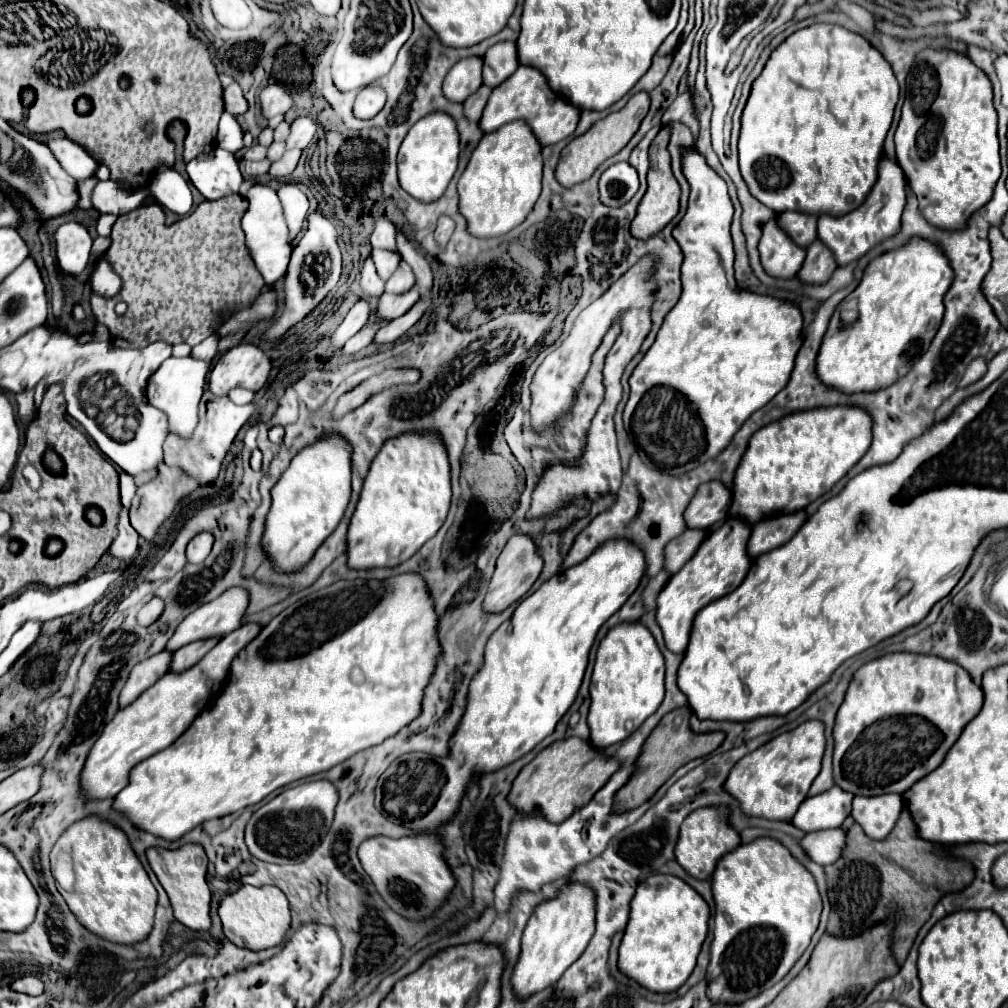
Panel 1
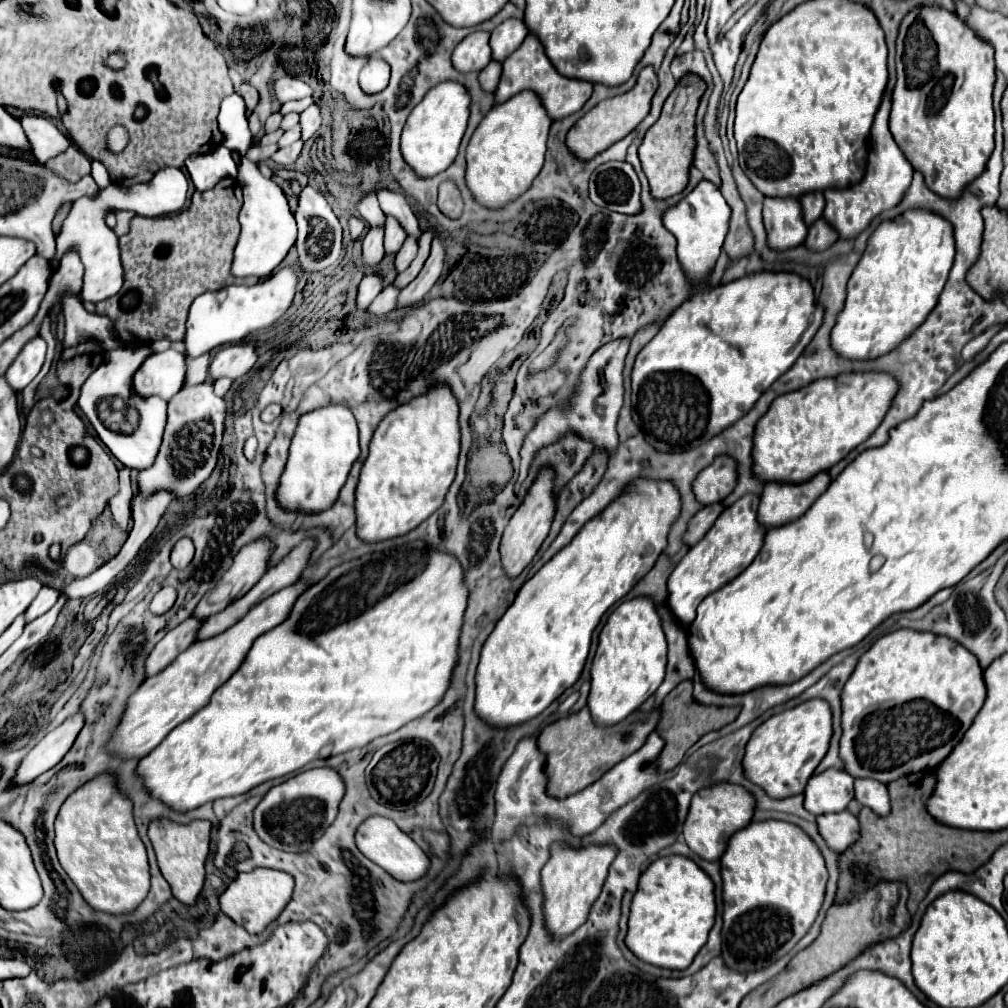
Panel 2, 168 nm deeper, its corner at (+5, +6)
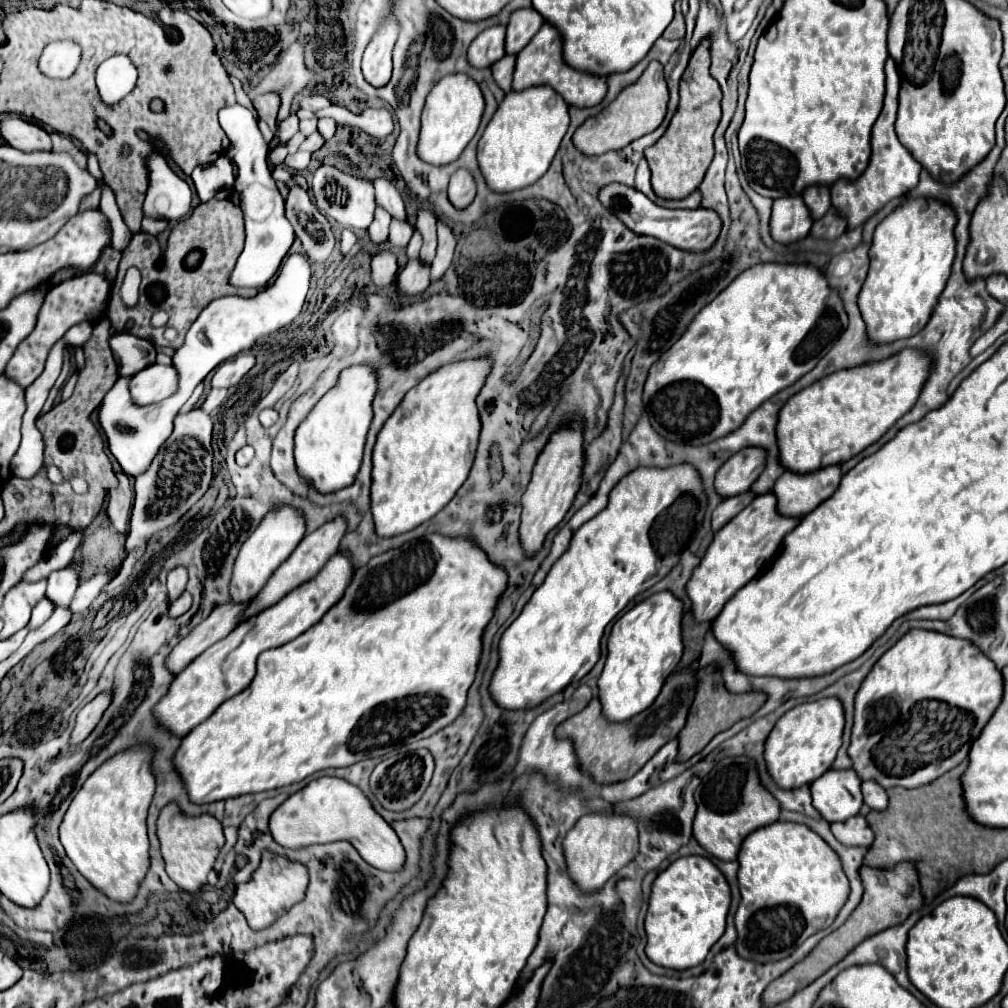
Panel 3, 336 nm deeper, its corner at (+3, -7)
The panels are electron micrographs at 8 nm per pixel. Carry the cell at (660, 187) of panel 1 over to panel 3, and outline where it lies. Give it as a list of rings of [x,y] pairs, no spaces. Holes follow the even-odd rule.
[[[703,38],[691,54],[689,66],[681,78],[681,100],[667,132],[645,150],[645,158],[651,166],[651,184],[657,196],[669,200],[681,200],[689,196],[701,184],[711,160],[713,160],[713,132],[721,120],[721,88],[709,72],[711,54],[709,38]]]

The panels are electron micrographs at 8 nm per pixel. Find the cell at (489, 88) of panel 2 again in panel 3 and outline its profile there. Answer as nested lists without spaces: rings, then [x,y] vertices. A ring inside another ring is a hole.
[[[505,54],[501,60],[497,60],[497,62],[493,64],[493,78],[495,78],[495,82],[497,82],[505,92],[511,90],[513,70],[515,70],[515,56],[511,56],[511,54]]]

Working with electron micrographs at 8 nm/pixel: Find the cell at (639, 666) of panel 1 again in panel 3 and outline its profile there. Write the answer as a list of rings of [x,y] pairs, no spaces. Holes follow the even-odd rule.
[[[661,590],[635,604],[613,624],[607,642],[609,656],[599,678],[599,698],[611,722],[633,718],[633,714],[653,704],[653,698],[657,698],[665,678],[677,668],[683,654],[681,620],[683,602],[669,590]]]

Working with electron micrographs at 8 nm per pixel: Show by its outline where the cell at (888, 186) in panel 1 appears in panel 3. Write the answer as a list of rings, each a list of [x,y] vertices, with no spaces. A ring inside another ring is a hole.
[[[889,58],[887,64],[885,64],[885,76],[887,76],[885,104],[883,104],[883,110],[881,110],[875,126],[873,126],[873,132],[871,132],[871,148],[873,148],[873,154],[871,154],[869,166],[861,174],[861,178],[857,178],[857,180],[845,180],[845,178],[841,178],[841,180],[837,180],[831,186],[831,202],[833,202],[833,206],[837,208],[839,214],[845,214],[845,218],[849,222],[849,228],[861,226],[881,206],[885,206],[893,198],[899,198],[899,196],[907,194],[919,182],[921,164],[899,142],[899,138],[897,138],[895,132],[901,76],[899,76],[899,68],[893,62],[893,58]]]

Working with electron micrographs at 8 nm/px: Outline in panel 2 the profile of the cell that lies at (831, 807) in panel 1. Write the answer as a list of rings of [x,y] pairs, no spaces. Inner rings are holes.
[[[835,769],[813,775],[803,793],[805,809],[813,815],[845,811],[847,803],[853,799],[853,781],[851,775]]]

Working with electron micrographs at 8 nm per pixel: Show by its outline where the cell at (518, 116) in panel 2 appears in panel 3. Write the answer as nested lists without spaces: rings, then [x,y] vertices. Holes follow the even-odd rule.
[[[531,86],[521,92],[509,90],[477,146],[477,160],[487,186],[495,192],[513,192],[537,182],[547,172],[567,128],[569,104],[551,86]]]

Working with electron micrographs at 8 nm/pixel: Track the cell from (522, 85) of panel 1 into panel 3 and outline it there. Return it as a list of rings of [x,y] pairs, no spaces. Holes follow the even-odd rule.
[[[545,22],[541,30],[533,36],[533,40],[517,54],[517,66],[515,66],[515,76],[513,76],[513,90],[525,90],[529,86],[539,86],[547,84],[553,86],[571,106],[577,108],[589,108],[599,104],[605,94],[607,94],[607,78],[605,76],[595,76],[589,72],[581,72],[565,64],[563,52],[561,52],[561,34],[559,30]]]

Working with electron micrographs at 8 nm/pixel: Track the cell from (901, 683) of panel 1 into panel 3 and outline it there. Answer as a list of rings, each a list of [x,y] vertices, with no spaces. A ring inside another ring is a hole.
[[[913,628],[893,648],[889,648],[871,668],[855,698],[853,742],[849,756],[861,780],[875,780],[883,788],[903,786],[919,788],[961,764],[971,750],[973,740],[997,710],[1003,698],[1003,676],[995,664],[971,640],[955,638],[935,630]]]

